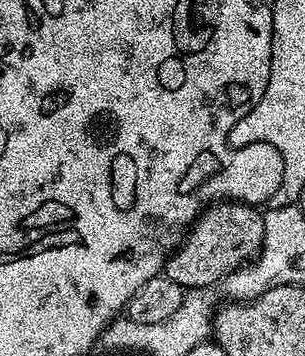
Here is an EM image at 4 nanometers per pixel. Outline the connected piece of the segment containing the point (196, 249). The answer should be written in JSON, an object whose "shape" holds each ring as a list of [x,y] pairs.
{"shape":[[[214,202],[189,227],[182,243],[165,261],[163,274],[185,290],[216,287],[222,278],[253,262],[264,244],[262,211],[246,202]]]}

